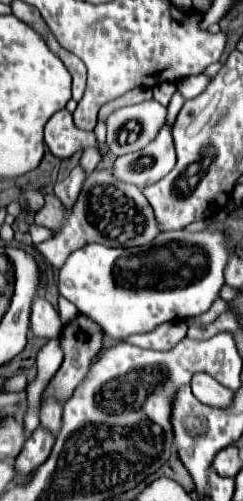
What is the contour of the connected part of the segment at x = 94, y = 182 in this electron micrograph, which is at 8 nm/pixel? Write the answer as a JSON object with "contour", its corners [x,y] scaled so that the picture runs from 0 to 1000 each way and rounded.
{"contour":[[[391,337],[383,345],[366,345],[300,413],[267,413],[210,385],[185,389],[185,409],[144,425],[144,445],[226,461],[210,477],[152,489],[152,501],[218,533],[259,533],[276,513],[350,485],[416,485],[449,493],[564,493],[605,489],[654,465],[630,417],[597,401],[588,385],[556,369],[465,353],[465,345],[440,337]]]}

